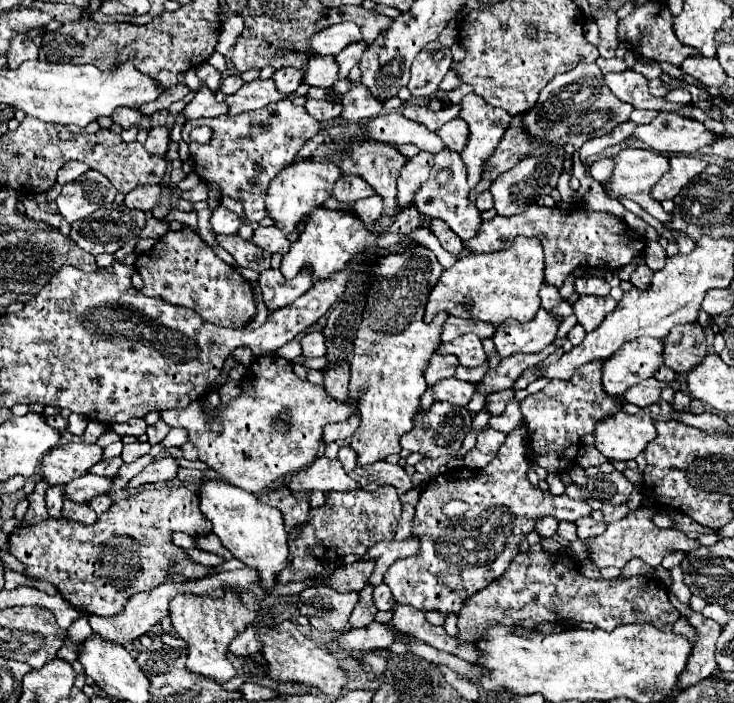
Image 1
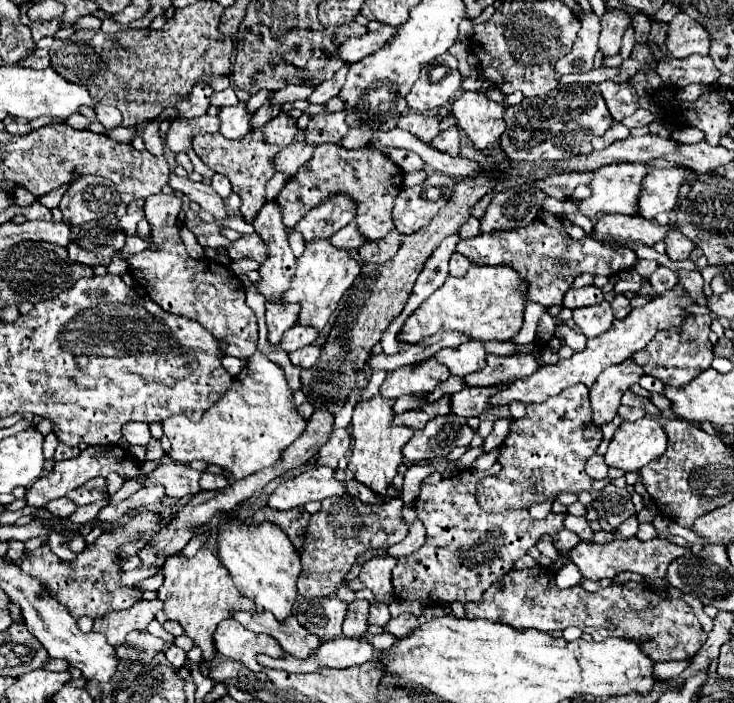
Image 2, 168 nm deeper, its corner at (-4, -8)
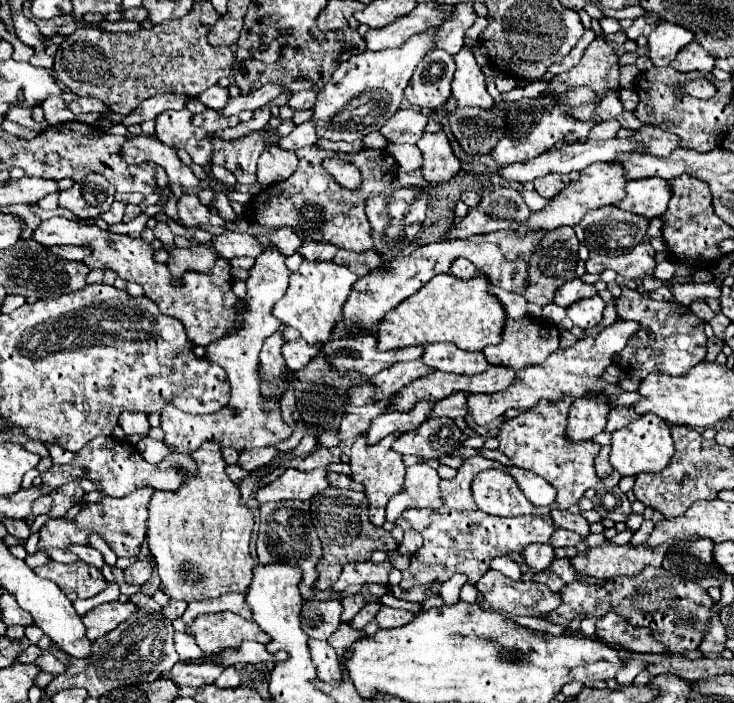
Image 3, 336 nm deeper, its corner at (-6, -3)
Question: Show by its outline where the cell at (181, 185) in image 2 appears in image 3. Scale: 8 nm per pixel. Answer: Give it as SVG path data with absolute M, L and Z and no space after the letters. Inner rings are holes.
M146 135L130 137L120 149L120 157L130 165L156 163L166 171L170 181L184 185L184 189L198 189L200 185L192 169L180 161L176 147L166 147L156 137L146 137Z

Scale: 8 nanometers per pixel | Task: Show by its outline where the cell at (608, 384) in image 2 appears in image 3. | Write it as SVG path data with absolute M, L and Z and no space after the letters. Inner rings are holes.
M606 397L574 399L568 413L568 425L566 425L568 439L572 443L590 441L594 435L604 431L608 413L610 413L610 407Z

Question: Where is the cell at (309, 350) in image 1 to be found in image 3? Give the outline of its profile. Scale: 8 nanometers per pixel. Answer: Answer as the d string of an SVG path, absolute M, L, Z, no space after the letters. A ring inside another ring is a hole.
M304 339L284 343L284 347L282 347L282 357L284 357L288 369L292 369L292 371L302 369L318 353L320 353L320 345L310 345Z

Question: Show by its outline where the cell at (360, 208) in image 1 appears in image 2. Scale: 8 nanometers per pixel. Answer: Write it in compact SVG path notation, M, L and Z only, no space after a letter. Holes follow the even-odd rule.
M350 222L350 224L346 224L342 230L338 230L332 238L332 244L338 244L338 246L342 246L342 248L360 248L360 246L364 246L368 240L364 238L364 234L358 230L358 224L356 222Z

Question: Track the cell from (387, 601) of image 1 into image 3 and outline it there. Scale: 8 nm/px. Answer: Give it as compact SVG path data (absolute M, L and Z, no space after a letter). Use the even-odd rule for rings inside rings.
M366 603L366 605L356 613L356 617L354 617L348 625L354 627L354 629L362 629L362 627L366 627L370 621L374 621L378 609L380 609L378 603Z

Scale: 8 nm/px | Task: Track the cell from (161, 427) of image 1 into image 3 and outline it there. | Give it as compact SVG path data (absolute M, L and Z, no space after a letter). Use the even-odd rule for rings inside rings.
M144 437L136 449L140 451L140 455L148 461L148 463L160 463L170 451L168 447L164 445L164 441L156 441L156 439L150 439L150 437Z

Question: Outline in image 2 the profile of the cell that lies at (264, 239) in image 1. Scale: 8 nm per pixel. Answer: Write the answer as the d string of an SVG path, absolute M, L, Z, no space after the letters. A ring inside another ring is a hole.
M250 234L250 236L242 236L240 240L232 242L228 248L228 254L232 260L256 260L260 264L266 262L266 242L258 236L258 234Z

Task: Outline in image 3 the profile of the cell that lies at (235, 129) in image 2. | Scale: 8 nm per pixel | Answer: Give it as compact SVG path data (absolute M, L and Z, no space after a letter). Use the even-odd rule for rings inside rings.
M206 109L204 113L194 115L194 117L192 117L192 123L194 123L196 127L204 129L206 133L226 129L226 125L222 125L222 123L224 123L224 119L222 119L222 117L218 115L218 111L214 111L214 109Z

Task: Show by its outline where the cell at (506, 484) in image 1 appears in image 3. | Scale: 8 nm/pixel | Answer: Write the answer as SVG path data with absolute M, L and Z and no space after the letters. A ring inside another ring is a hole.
M470 457L462 461L458 473L450 481L440 481L440 491L444 507L440 509L406 509L402 515L410 525L420 531L424 545L412 555L410 567L402 573L400 589L410 589L414 585L448 581L454 573L468 575L470 583L476 583L486 571L488 563L510 551L520 553L530 543L548 543L552 533L558 529L550 515L524 515L524 517L494 517L480 511L472 499L472 479L478 473L480 463L490 463L484 457Z

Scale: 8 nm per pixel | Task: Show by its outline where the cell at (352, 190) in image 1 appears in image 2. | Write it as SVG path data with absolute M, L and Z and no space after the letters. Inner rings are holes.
M336 194L322 200L316 208L312 208L294 230L298 230L306 242L316 238L330 238L334 232L344 228L348 222L356 218L358 202L346 194Z

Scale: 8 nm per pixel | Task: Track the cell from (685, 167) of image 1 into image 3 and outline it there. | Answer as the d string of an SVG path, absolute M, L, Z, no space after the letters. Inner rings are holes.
M638 179L626 183L626 195L616 207L650 221L664 211L668 199L670 191L664 179Z

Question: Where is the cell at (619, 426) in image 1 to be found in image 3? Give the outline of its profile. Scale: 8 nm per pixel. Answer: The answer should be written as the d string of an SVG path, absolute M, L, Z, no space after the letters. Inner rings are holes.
M646 413L638 421L632 421L628 427L612 433L610 463L622 477L634 477L640 473L658 473L670 463L672 455L674 455L674 441L670 435L670 427L658 415Z

